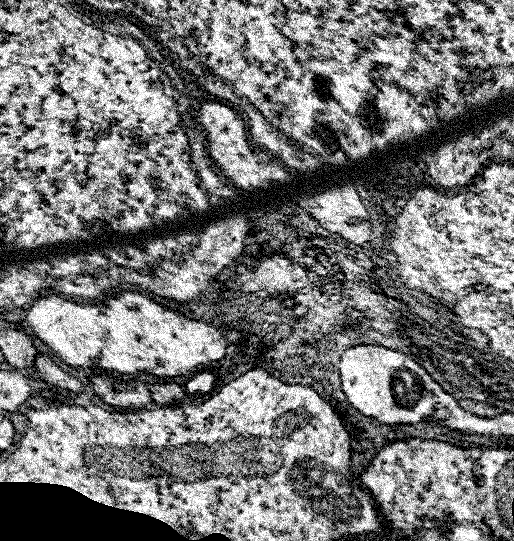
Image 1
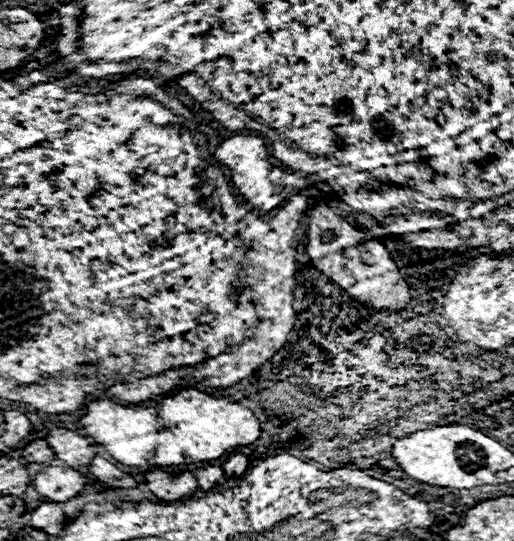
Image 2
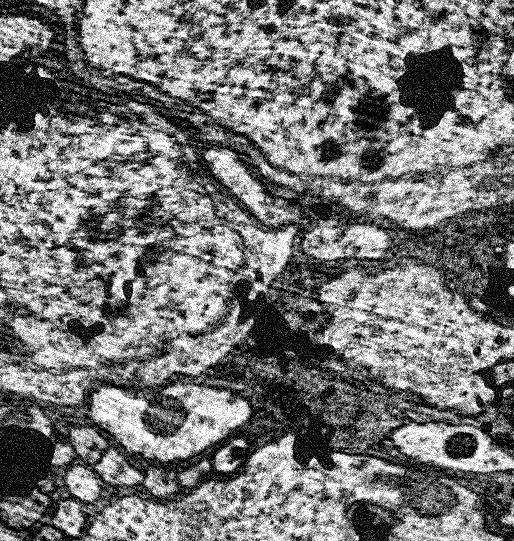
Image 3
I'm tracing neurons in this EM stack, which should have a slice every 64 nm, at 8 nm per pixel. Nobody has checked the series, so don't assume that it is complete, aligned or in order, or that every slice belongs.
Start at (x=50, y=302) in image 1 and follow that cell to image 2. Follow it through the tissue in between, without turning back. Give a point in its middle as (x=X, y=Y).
(x=195, y=427)

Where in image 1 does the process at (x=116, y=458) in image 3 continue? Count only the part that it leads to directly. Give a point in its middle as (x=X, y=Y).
(x=49, y=371)

